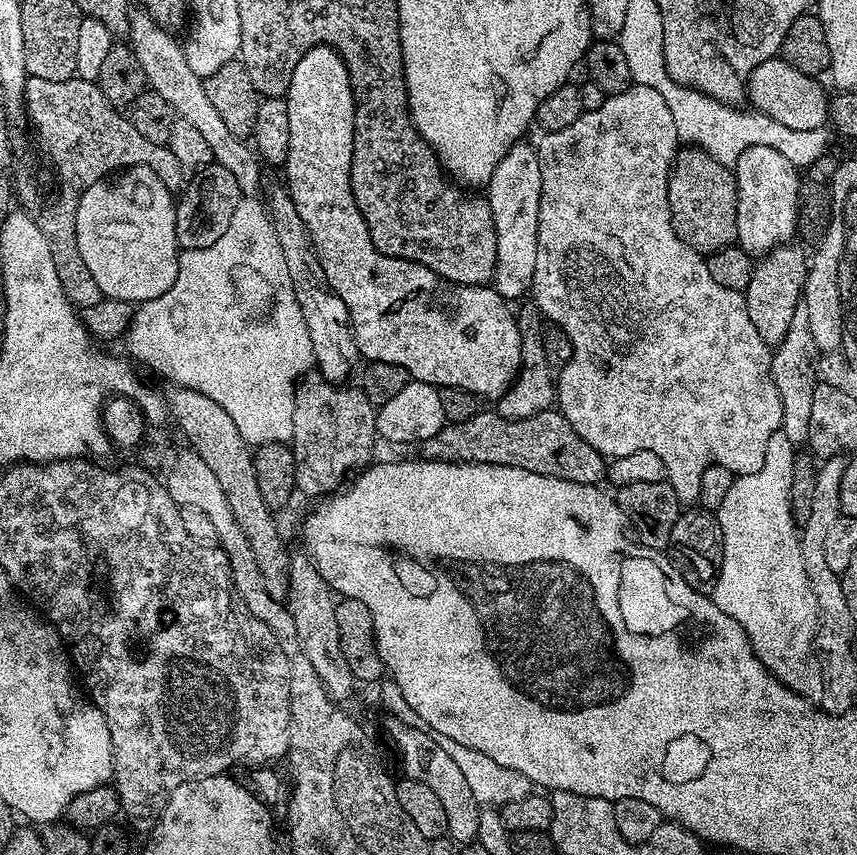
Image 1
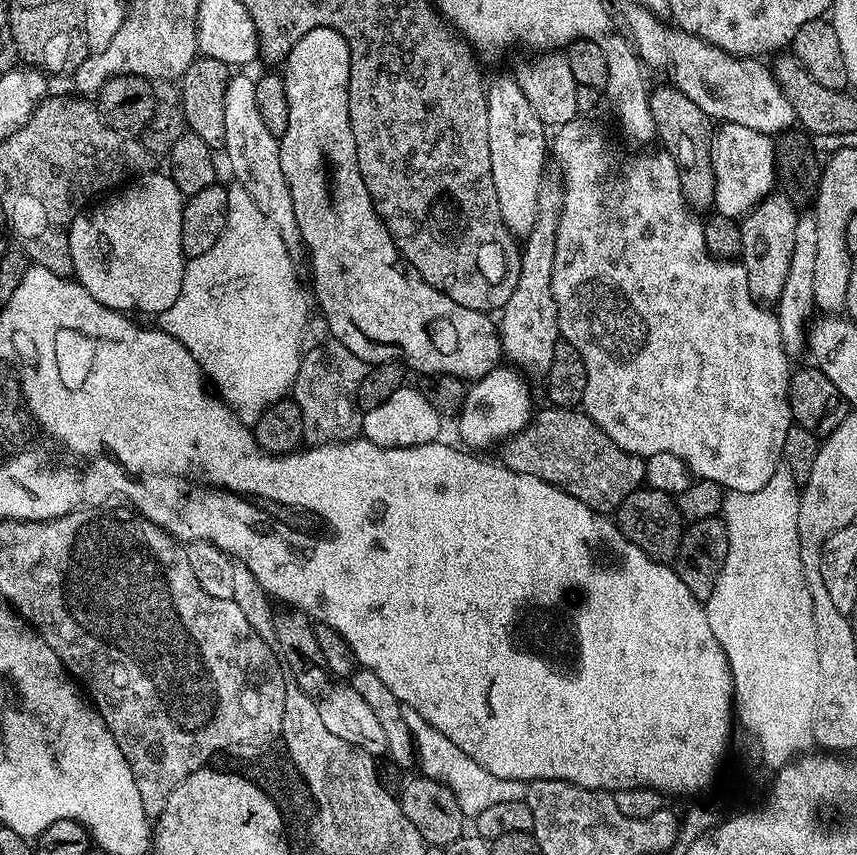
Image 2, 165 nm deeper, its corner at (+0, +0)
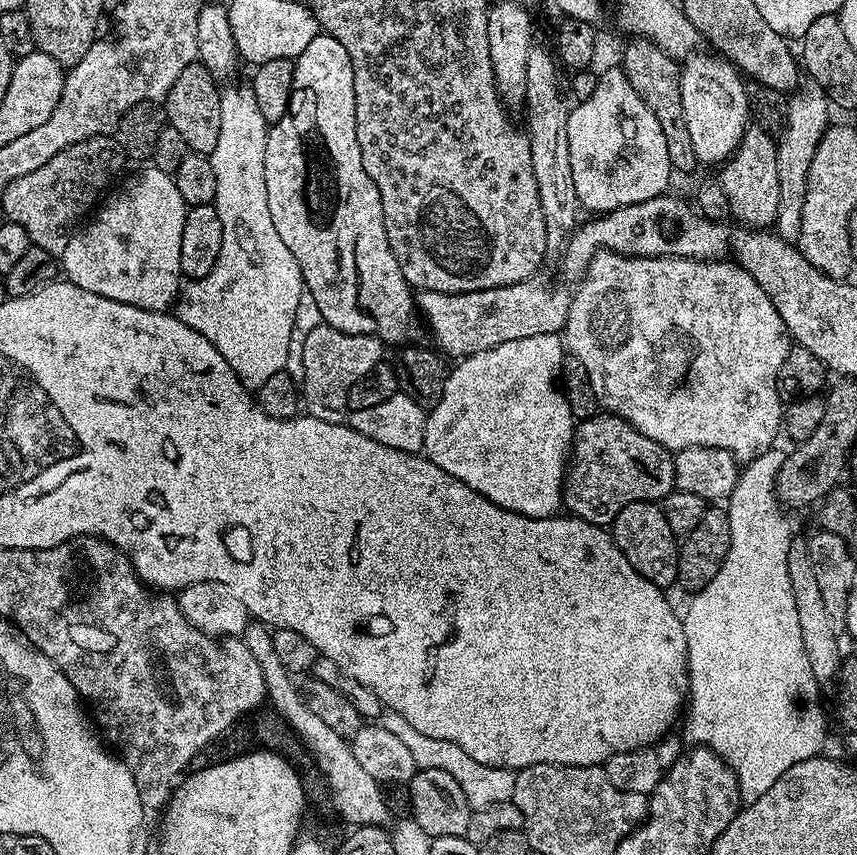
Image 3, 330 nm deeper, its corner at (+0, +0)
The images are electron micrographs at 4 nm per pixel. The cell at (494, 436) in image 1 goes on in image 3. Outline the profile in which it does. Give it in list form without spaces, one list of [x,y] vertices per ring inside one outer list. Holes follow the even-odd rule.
[[[597,414],[579,421],[572,433],[572,446],[570,459],[564,473],[564,499],[563,507],[573,516],[591,524],[601,526],[611,525],[614,517],[630,502],[663,501],[676,488],[676,475],[674,474],[673,453],[662,447],[654,438],[646,438],[634,426],[630,426],[620,416],[611,414]]]

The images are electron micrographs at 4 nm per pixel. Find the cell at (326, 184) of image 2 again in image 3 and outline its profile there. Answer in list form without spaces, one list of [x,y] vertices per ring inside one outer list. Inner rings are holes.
[[[318,34],[306,50],[297,56],[295,61],[294,82],[286,114],[271,125],[266,142],[266,202],[270,205],[270,218],[274,221],[274,230],[286,242],[286,250],[294,254],[294,262],[298,262],[298,270],[302,270],[302,278],[307,292],[314,294],[314,302],[318,302],[318,310],[322,310],[323,323],[334,330],[342,330],[346,334],[377,335],[385,345],[404,346],[411,336],[422,332],[422,324],[414,307],[414,289],[406,282],[402,274],[402,266],[398,266],[398,258],[394,258],[394,250],[390,250],[390,242],[386,238],[386,222],[382,214],[382,198],[378,194],[378,186],[370,182],[370,174],[366,174],[366,166],[362,166],[362,150],[358,150],[358,130],[356,129],[356,107],[354,106],[354,70],[350,62],[350,54],[346,54],[346,46],[338,42],[338,38],[327,34]]]

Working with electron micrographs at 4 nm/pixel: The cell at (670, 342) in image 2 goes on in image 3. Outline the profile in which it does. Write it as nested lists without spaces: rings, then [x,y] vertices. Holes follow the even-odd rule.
[[[601,250],[588,264],[580,284],[572,292],[572,301],[568,317],[564,323],[562,339],[567,351],[578,358],[586,366],[586,374],[590,374],[590,386],[594,386],[596,403],[605,413],[620,416],[634,430],[646,434],[646,438],[654,438],[662,447],[673,453],[684,448],[702,446],[726,450],[736,457],[737,461],[749,462],[767,452],[777,443],[776,435],[781,435],[782,425],[786,420],[786,408],[780,405],[782,388],[778,383],[782,362],[786,362],[786,354],[790,347],[790,337],[778,310],[774,310],[774,302],[766,298],[762,286],[746,274],[739,264],[722,260],[687,260],[681,256],[623,256],[617,252]]]

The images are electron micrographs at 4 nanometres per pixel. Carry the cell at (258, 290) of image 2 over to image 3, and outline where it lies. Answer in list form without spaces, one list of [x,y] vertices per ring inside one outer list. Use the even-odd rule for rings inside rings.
[[[225,87],[220,93],[220,109],[222,110],[222,130],[218,130],[218,146],[214,146],[214,150],[210,153],[210,159],[214,166],[214,182],[216,183],[214,203],[218,210],[218,218],[222,218],[222,250],[218,250],[218,262],[214,262],[214,270],[210,270],[210,274],[206,274],[206,278],[189,280],[183,285],[174,312],[182,322],[186,322],[186,326],[190,326],[190,330],[198,330],[198,334],[202,334],[202,338],[206,338],[206,342],[214,345],[218,354],[222,354],[222,358],[226,358],[226,362],[230,362],[234,374],[238,374],[238,378],[245,388],[259,390],[262,382],[266,382],[266,378],[271,378],[272,375],[283,372],[288,367],[288,351],[292,345],[290,334],[294,330],[294,310],[298,310],[298,298],[306,289],[302,270],[298,270],[298,262],[294,262],[294,254],[290,254],[290,250],[286,250],[286,242],[282,242],[278,230],[274,230],[274,221],[270,218],[270,205],[266,202],[266,166],[264,165],[270,126],[262,118],[262,110],[258,110],[258,102],[254,102],[251,87],[228,89]]]

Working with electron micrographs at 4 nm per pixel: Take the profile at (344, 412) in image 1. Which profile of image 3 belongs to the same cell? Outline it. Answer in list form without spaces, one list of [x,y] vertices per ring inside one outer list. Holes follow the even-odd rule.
[[[321,323],[306,334],[306,342],[299,344],[304,367],[302,381],[302,408],[307,415],[341,423],[349,411],[348,395],[350,386],[362,378],[378,363],[385,359],[386,345],[379,336],[366,334],[346,334],[342,330],[334,330],[329,324]]]

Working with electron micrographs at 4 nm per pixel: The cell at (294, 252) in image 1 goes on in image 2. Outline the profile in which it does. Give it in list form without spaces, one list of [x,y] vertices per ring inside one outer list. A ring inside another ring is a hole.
[[[242,74],[229,77],[225,97],[225,135],[222,148],[223,151],[226,150],[232,174],[236,178],[235,183],[246,190],[250,198],[254,199],[258,210],[278,227],[287,253],[292,260],[298,262],[306,253],[290,197],[289,184],[282,171],[280,141],[279,137],[271,134],[262,120],[255,101],[255,89],[253,77]]]

